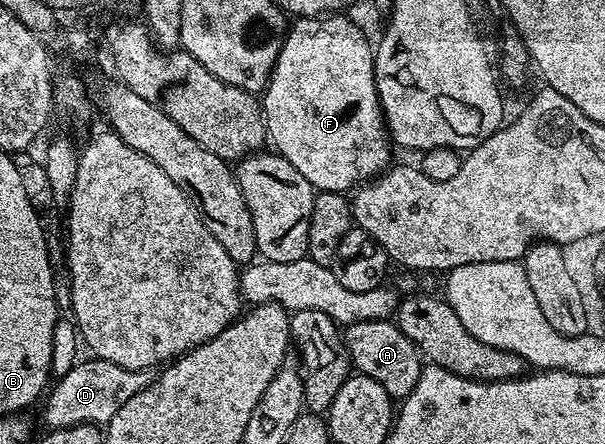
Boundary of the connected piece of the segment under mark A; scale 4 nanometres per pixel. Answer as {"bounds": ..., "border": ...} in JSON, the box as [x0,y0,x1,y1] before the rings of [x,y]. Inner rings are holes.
{"bounds":[342,319,425,397],"border":[[[386,319],[348,324],[342,337],[343,343],[347,345],[347,353],[351,355],[354,371],[381,382],[391,397],[405,397],[411,393],[413,386],[417,386],[417,378],[421,378],[425,364],[419,349],[400,330],[398,323]]]}

